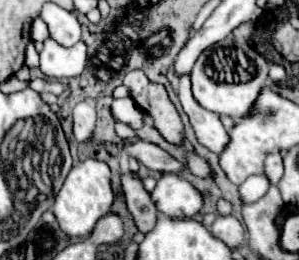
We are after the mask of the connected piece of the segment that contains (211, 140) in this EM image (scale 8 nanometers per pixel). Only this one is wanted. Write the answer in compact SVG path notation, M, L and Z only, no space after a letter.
M189 75L179 77L179 101L185 109L185 113L191 119L191 125L195 129L195 135L201 145L205 145L213 153L221 153L227 147L229 133L225 131L221 119L217 113L203 109L195 97L191 95L191 81Z

